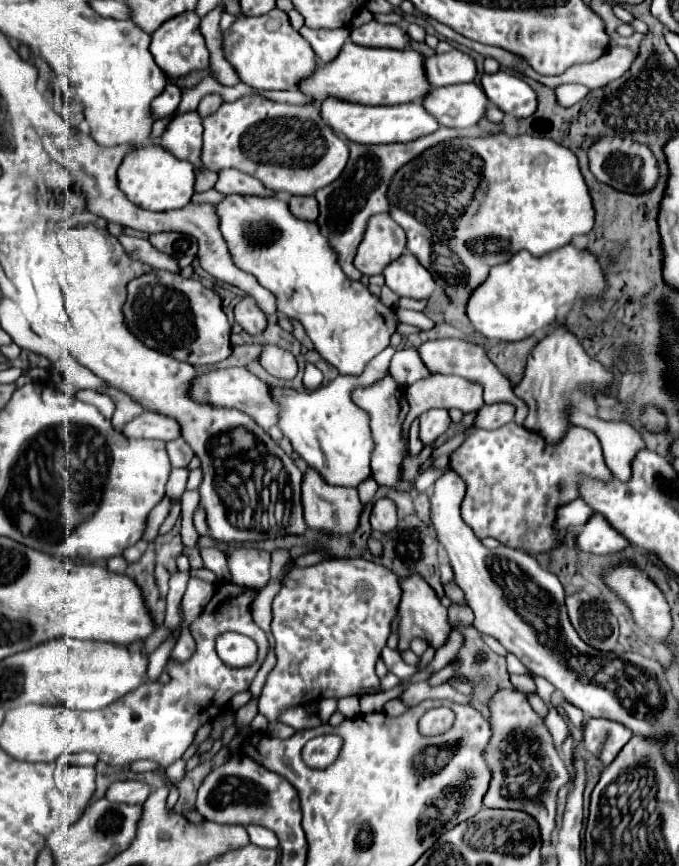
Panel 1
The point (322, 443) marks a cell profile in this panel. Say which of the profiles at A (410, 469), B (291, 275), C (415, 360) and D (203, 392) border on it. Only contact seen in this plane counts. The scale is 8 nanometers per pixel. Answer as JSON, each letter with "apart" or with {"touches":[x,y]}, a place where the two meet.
{"A":"apart","B":{"touches":[366,364]},"C":{"touches":[390,362]},"D":{"touches":[273,402]}}

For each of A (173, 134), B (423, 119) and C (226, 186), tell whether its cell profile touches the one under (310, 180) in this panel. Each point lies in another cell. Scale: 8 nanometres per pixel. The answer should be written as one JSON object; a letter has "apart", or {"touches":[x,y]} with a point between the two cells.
{"A":{"touches":[202,143]},"B":{"touches":[327,125]},"C":{"touches":[253,176]}}

